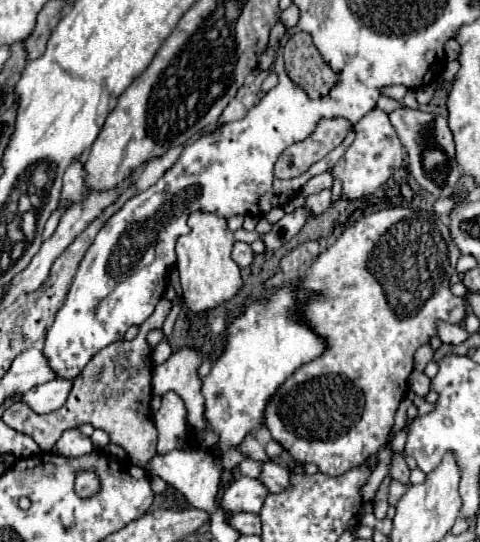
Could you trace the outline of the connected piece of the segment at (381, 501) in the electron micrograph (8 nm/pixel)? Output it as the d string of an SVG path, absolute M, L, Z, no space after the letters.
M388 474L383 482L381 483L375 498L373 499L373 510L377 519L384 519L387 515L387 510L389 507L388 503L388 493L389 487L392 479Z

